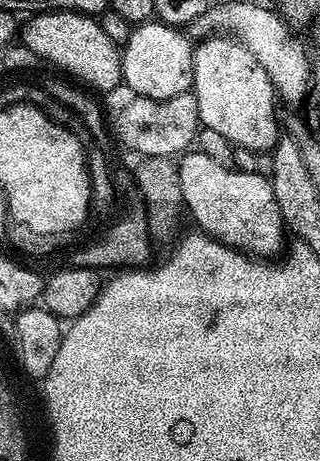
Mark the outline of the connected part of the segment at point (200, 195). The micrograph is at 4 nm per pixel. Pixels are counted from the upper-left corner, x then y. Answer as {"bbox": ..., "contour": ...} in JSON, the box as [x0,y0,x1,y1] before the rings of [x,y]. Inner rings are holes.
{"bbox":[176,150,288,257],"contour":[[[187,150],[176,166],[182,182],[182,202],[188,215],[190,211],[198,222],[197,230],[251,257],[277,256],[274,254],[283,250],[288,232],[269,178],[258,175],[253,169],[237,171],[234,167],[225,167],[220,160],[196,150]]]}

